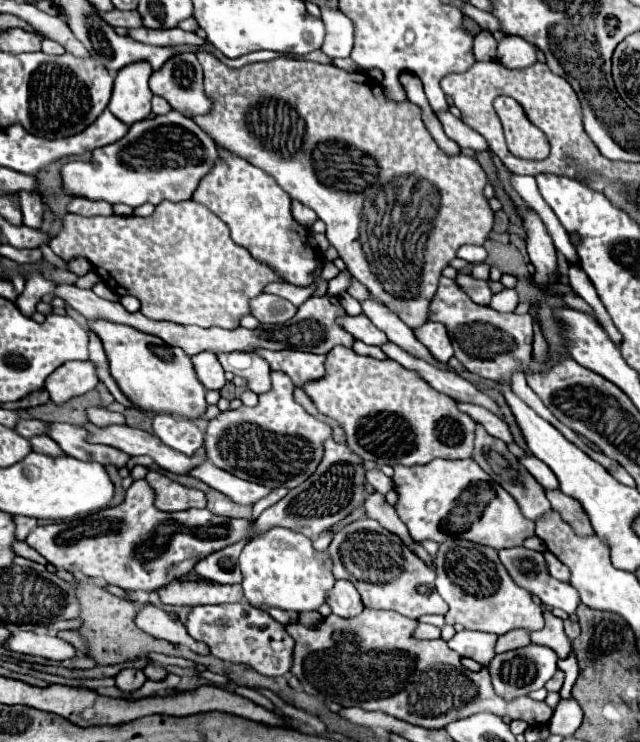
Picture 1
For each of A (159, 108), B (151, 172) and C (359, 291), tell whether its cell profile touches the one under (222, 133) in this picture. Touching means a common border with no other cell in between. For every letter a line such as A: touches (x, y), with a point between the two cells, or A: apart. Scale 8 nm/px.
A: apart
B: touches (204, 131)
C: touches (365, 286)

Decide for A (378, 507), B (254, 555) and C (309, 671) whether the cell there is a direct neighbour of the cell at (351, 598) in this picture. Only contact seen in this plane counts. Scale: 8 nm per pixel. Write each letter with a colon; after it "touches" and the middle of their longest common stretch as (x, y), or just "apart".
A: apart
B: touches (331, 590)
C: touches (348, 617)

